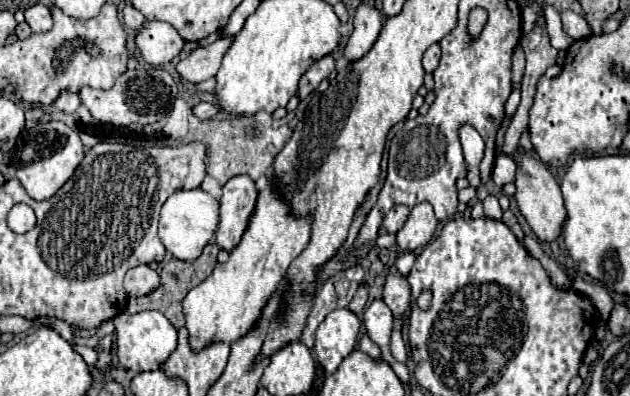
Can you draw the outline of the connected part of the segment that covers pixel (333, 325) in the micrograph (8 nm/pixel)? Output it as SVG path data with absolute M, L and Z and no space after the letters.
M340 308L336 312L330 312L324 318L324 324L316 330L316 356L320 366L332 374L338 364L354 352L356 340L360 332L360 320L354 312Z

